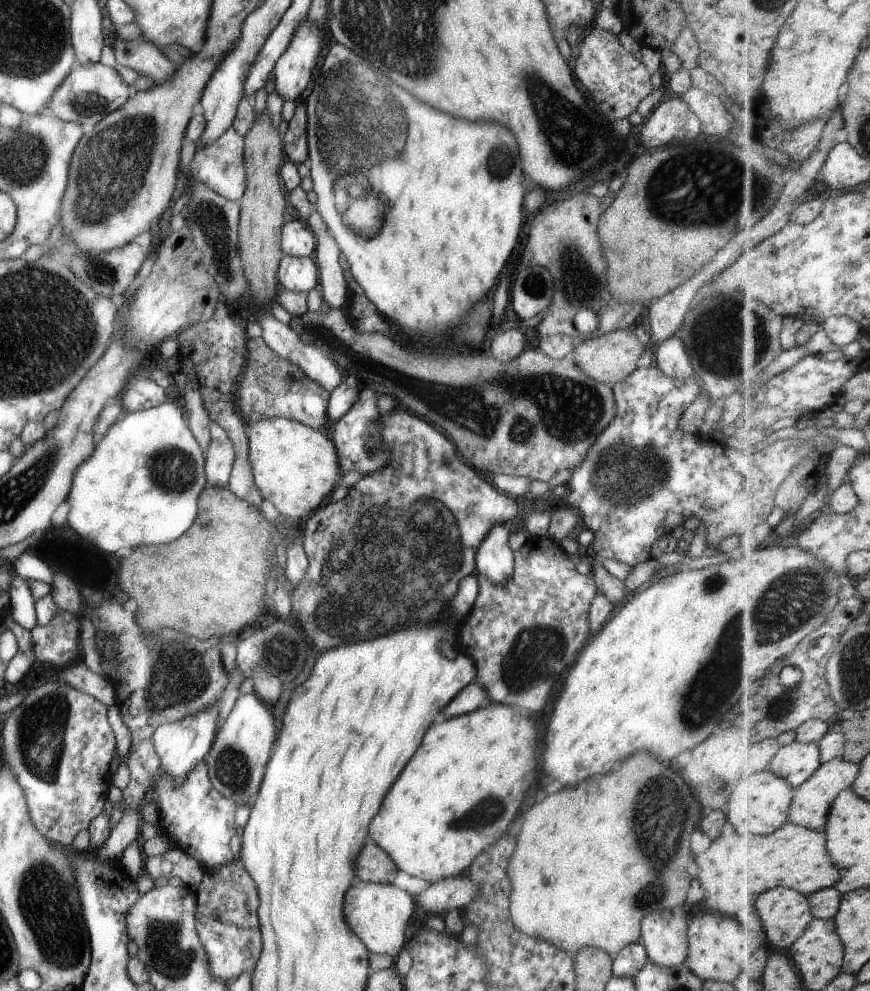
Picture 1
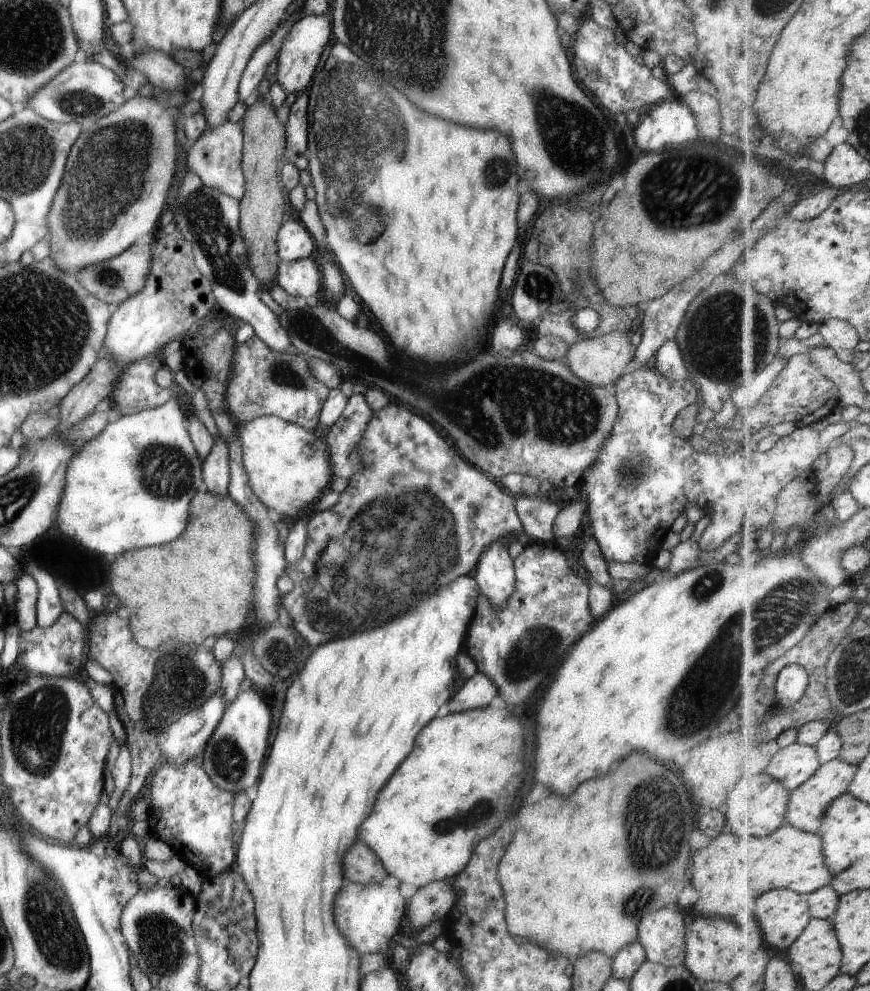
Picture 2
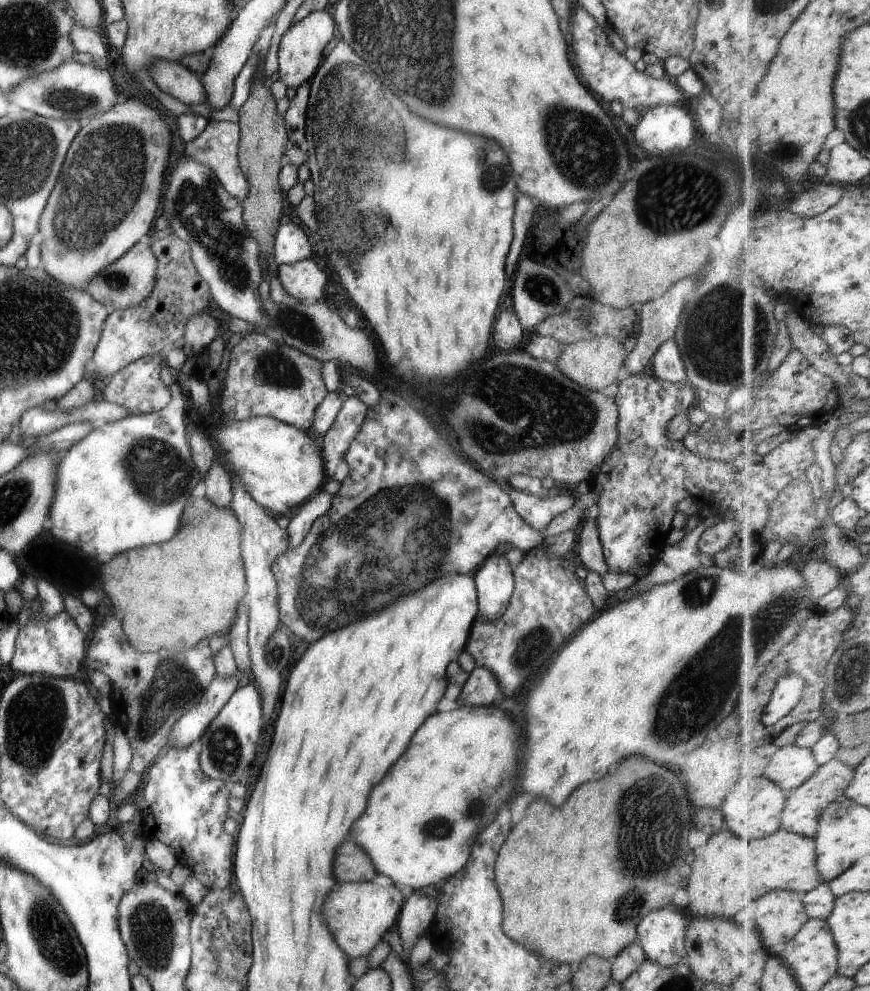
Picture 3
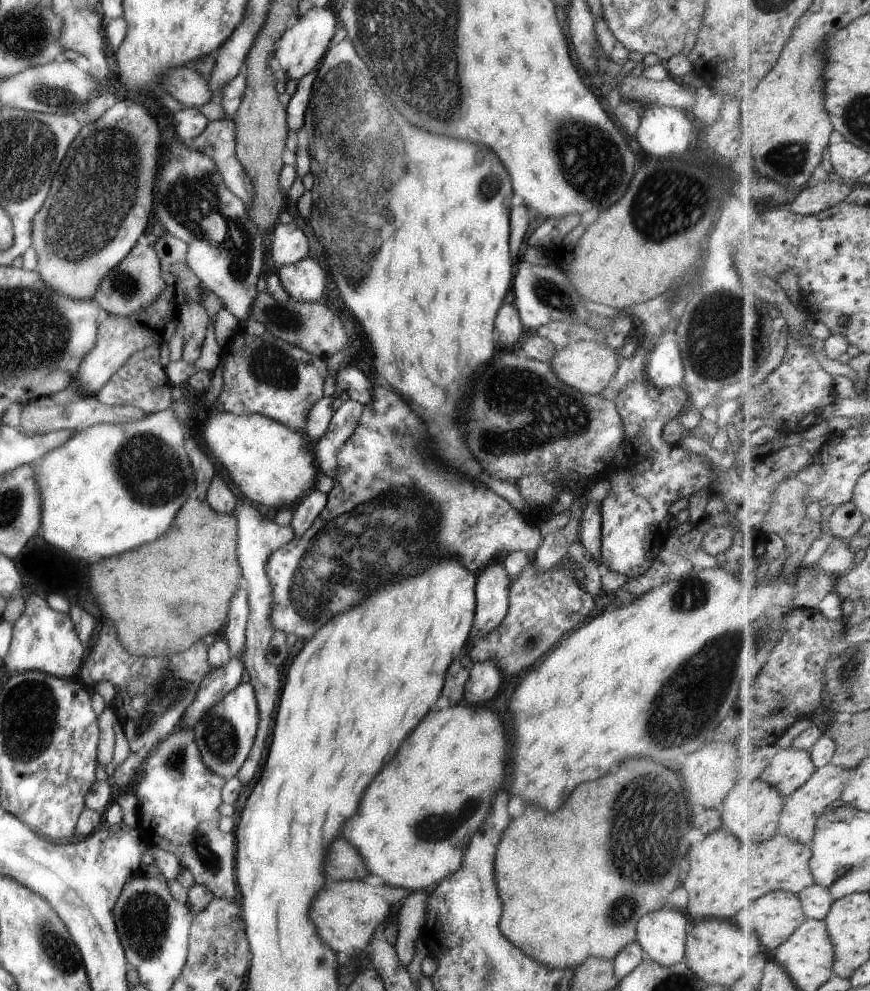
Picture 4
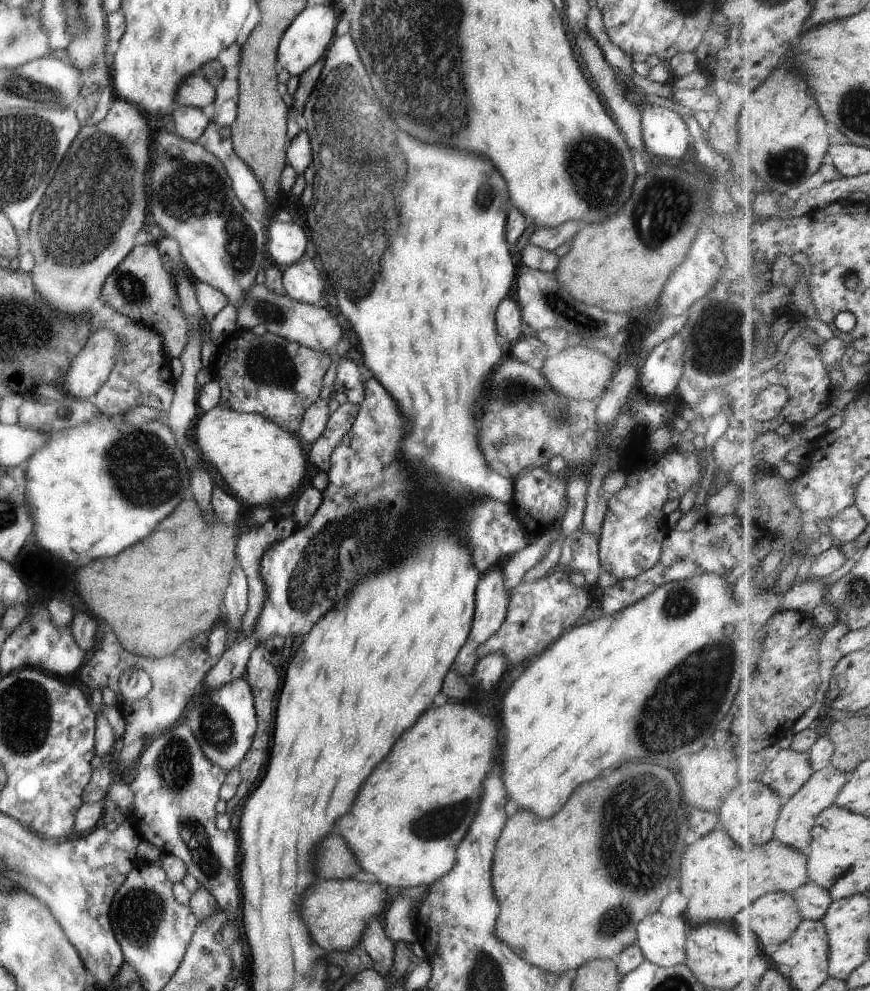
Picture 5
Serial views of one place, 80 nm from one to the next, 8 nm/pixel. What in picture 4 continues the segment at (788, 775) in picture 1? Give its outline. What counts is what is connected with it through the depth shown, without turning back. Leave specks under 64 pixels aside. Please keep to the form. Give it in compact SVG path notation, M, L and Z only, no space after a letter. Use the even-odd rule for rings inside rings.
M791 746L782 749L773 758L760 779L775 787L784 798L788 798L808 784L817 770L809 751L797 750Z

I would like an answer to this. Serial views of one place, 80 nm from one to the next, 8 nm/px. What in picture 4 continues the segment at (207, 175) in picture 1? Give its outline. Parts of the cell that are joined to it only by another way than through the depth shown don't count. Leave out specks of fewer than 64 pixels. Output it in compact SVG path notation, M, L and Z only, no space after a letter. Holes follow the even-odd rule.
M232 120L209 121L203 132L187 145L209 156L231 194L237 196L246 207L251 204L253 186L234 154L235 126Z

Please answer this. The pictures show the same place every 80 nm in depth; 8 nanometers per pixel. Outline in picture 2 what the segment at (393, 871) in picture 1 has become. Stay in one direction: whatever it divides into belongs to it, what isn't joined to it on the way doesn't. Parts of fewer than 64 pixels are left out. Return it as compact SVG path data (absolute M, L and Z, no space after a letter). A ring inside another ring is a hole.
M355 842L345 854L343 870L347 880L365 885L380 883L387 876L383 866L377 862L377 856L361 842Z

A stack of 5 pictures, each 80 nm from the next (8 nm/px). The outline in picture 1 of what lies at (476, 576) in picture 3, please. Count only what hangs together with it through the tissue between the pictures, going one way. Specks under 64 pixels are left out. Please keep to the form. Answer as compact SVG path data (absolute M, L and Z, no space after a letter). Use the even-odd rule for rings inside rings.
M504 524L491 526L474 555L474 573L491 584L505 584L513 574L513 551L508 546L509 530Z

